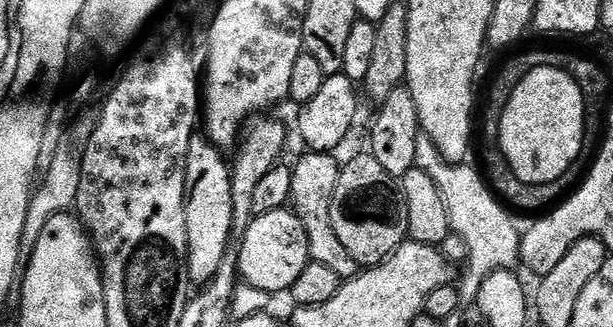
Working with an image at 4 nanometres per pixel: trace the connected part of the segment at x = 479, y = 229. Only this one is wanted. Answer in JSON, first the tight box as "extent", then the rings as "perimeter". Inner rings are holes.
{"extent":[416,133,522,305],"perimeter":[[[422,133],[418,137],[416,167],[425,171],[430,181],[438,185],[438,193],[442,193],[442,205],[446,205],[446,217],[450,217],[451,234],[460,237],[469,250],[466,262],[468,273],[464,284],[459,284],[458,287],[460,301],[464,305],[477,302],[479,290],[491,274],[495,271],[512,271],[520,263],[522,238],[522,231],[516,228],[509,208],[497,198],[485,176],[468,166],[446,162],[428,135]]]}

